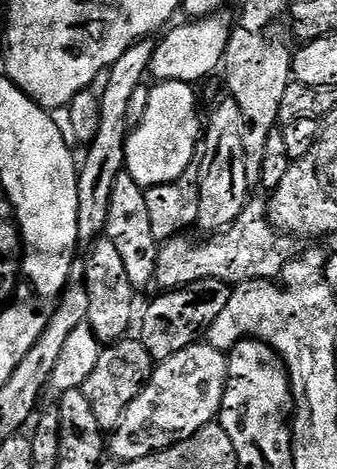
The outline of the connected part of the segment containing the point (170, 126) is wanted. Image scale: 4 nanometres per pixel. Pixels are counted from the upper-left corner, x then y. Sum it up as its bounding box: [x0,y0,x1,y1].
[125,82,201,188]

